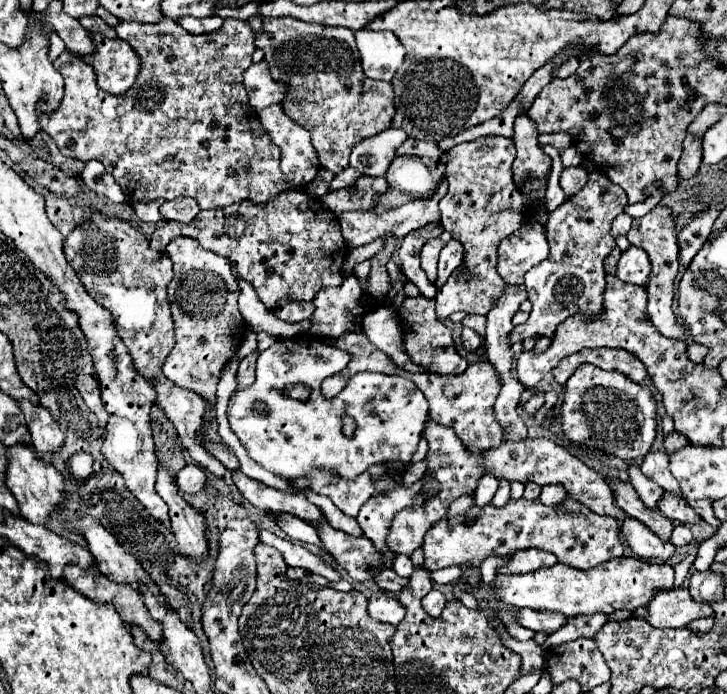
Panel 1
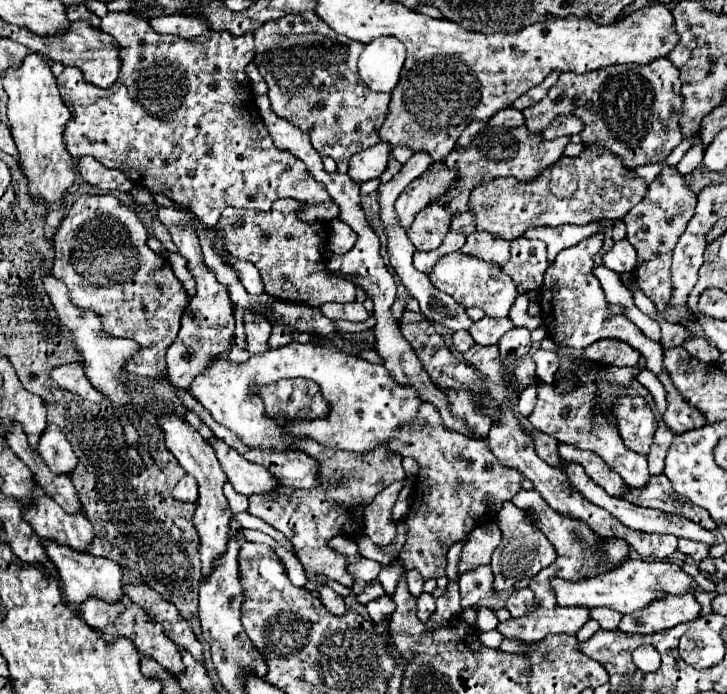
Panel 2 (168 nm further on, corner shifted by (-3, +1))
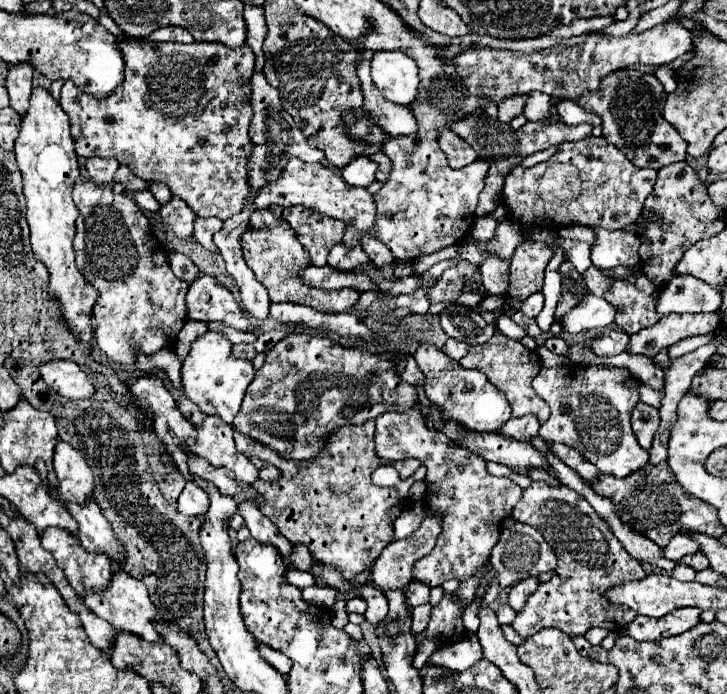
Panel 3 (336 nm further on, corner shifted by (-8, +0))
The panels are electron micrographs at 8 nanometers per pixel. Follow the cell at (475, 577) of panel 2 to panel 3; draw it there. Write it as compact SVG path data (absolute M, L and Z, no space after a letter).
M478 597L474 599L474 603L464 611L464 625L466 625L466 629L468 631L472 631L472 633L476 633L478 631L478 623L480 623L480 619L478 619L478 615L476 615L476 611L478 611L478 605L480 605L480 601L478 601Z

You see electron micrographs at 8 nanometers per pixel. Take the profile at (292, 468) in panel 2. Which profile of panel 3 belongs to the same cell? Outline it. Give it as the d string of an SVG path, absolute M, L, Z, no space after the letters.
M252 457L250 461L252 461L252 463L258 467L258 471L260 471L260 473L258 473L258 479L262 479L262 481L274 481L274 479L280 477L280 471L278 471L276 467L260 461L258 457Z

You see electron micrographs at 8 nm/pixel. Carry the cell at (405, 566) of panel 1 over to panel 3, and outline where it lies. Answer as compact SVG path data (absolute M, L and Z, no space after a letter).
M412 581L406 589L406 603L410 607L418 607L430 601L430 587L420 583L420 581Z

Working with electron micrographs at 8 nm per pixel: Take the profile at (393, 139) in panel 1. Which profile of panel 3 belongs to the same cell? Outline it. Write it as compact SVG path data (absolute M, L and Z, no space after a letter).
M354 157L350 161L350 165L346 165L340 173L348 185L368 187L374 181L376 169L378 169L378 165L374 161L370 161L368 157Z

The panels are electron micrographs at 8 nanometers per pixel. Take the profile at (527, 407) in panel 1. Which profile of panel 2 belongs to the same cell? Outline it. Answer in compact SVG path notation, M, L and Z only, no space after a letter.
M539 382L539 394L537 394L537 404L531 412L531 416L527 418L539 432L545 432L553 438L557 438L559 442L565 444L573 444L581 450L591 450L595 454L599 454L617 474L621 474L621 478L625 480L627 486L631 488L643 488L647 486L647 480L651 478L647 466L647 458L643 454L637 454L633 450L629 450L619 432L615 430L615 426L611 422L607 422L603 416L595 414L595 394L597 388L593 384L581 384L575 390L561 394L555 390L555 386L547 386L543 382Z

